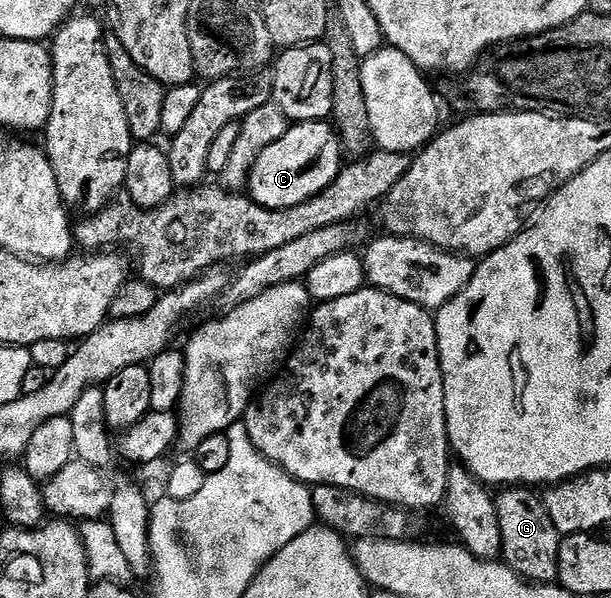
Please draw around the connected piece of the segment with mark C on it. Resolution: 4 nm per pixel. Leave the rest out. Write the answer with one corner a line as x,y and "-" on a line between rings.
324,120
291,123
288,134
284,134
280,142
272,142
272,146
268,146
268,150
264,150
264,154
260,154
260,158
256,160
256,166
250,172
248,195
251,200
255,200
265,208
300,206
300,202
308,202
316,198
316,194
328,190
328,186
336,182
339,172
344,167
342,156
344,157
343,140
333,123

